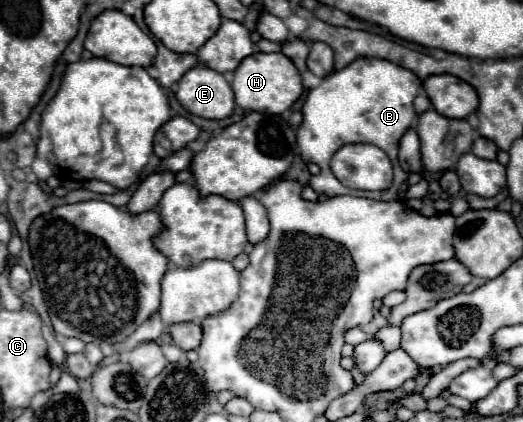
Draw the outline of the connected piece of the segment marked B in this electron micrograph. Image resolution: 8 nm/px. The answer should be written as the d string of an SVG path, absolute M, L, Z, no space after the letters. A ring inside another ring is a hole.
M356 59L342 71L334 71L324 77L316 89L308 91L308 97L302 107L302 123L298 127L298 149L300 157L306 163L316 163L320 175L310 179L310 187L320 195L358 195L380 201L398 199L398 187L408 179L398 163L398 143L400 137L412 127L416 119L414 99L422 87L422 81L408 69L394 65L384 59ZM344 143L372 143L386 151L394 165L394 183L388 191L356 191L344 187L330 171L330 157Z

